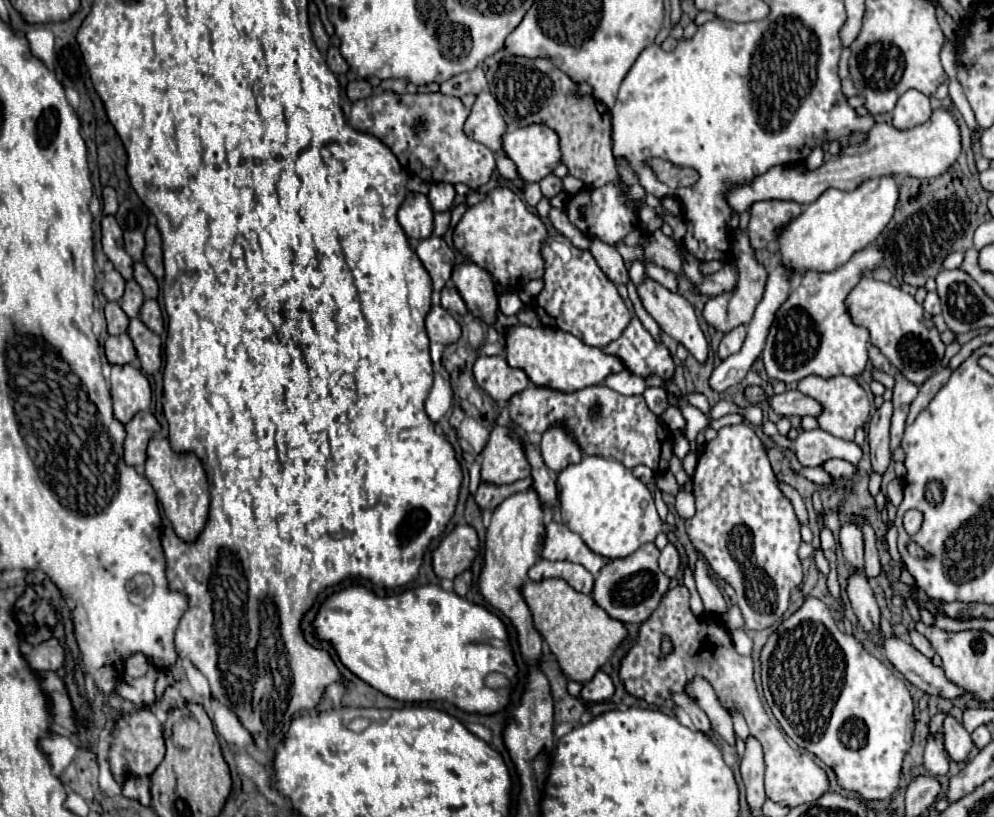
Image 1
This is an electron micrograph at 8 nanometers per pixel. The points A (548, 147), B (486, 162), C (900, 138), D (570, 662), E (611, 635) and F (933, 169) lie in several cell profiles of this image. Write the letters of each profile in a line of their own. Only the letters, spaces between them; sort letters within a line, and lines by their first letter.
A
B
C F
D E

